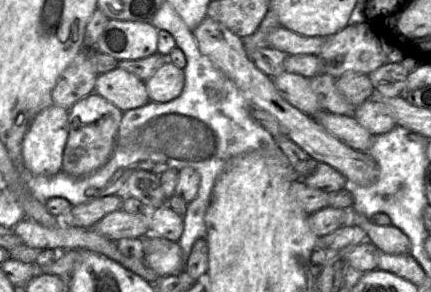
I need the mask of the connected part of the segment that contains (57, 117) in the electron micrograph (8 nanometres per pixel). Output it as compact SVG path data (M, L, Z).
M51 105L32 118L22 142L23 164L31 173L55 175L62 171L68 115L69 110Z

